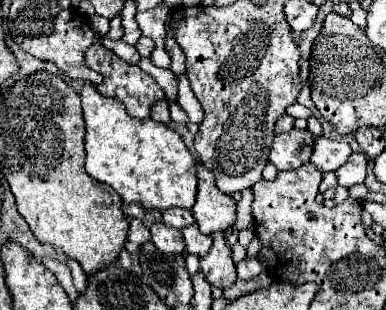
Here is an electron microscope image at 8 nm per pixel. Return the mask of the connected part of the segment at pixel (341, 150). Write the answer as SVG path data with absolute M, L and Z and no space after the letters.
M317 138L311 154L311 164L315 164L321 172L335 172L347 158L351 156L351 146L345 140Z

